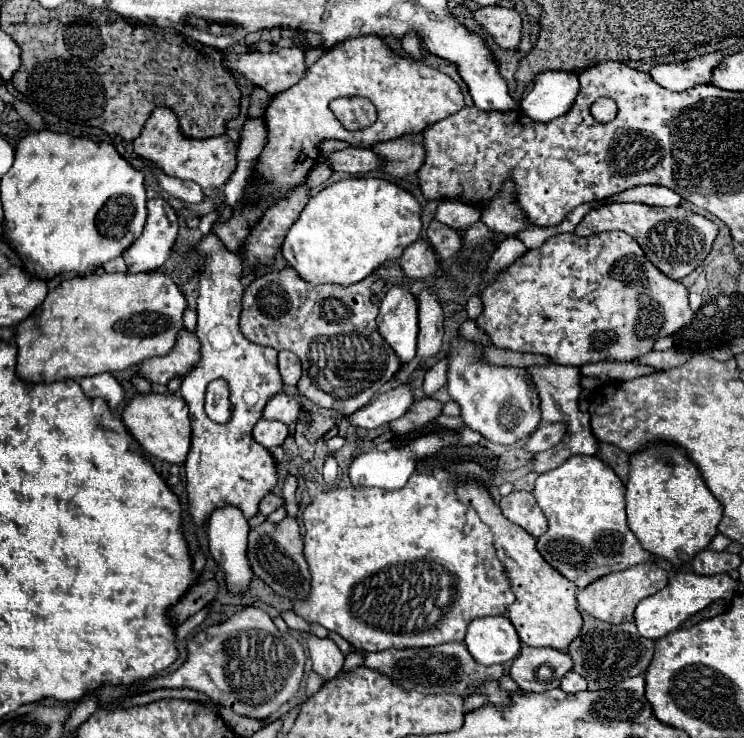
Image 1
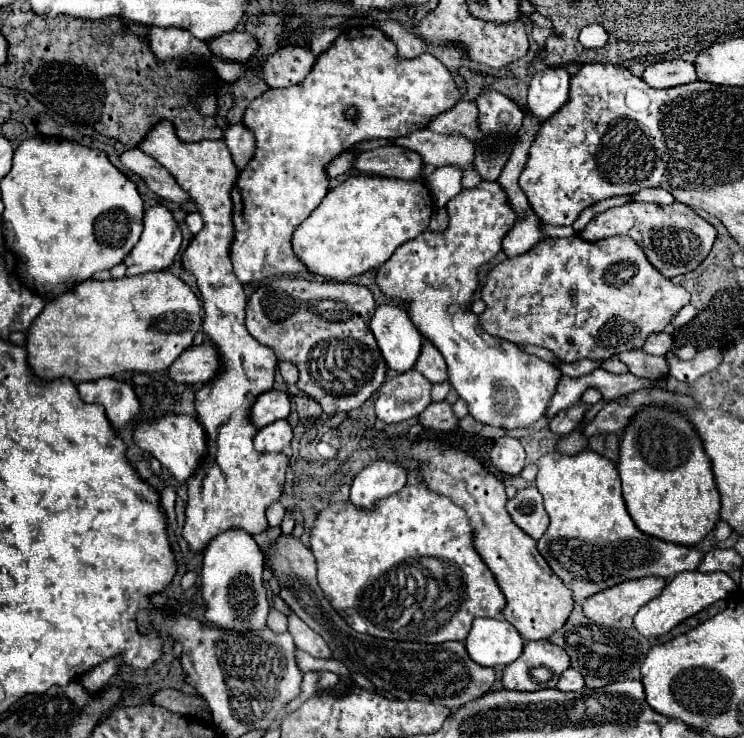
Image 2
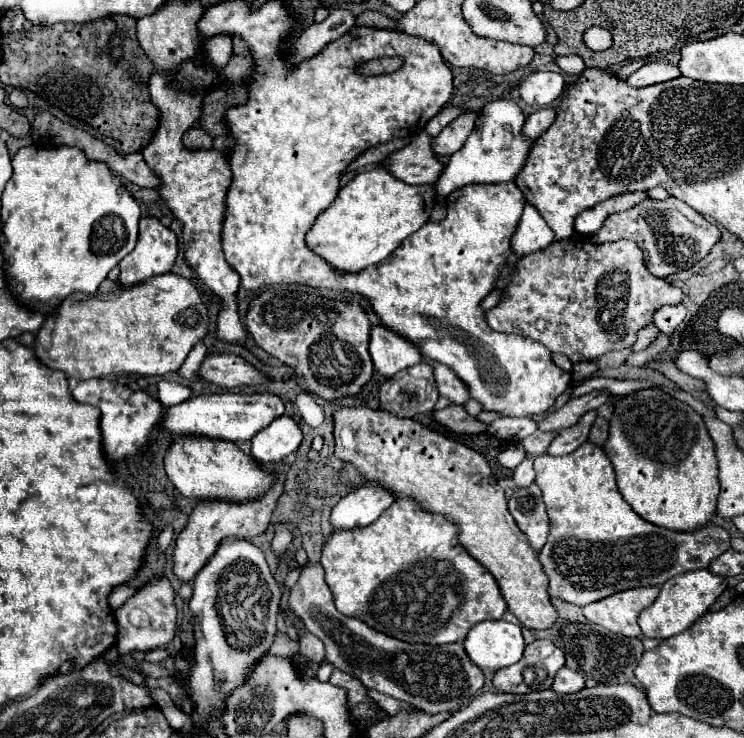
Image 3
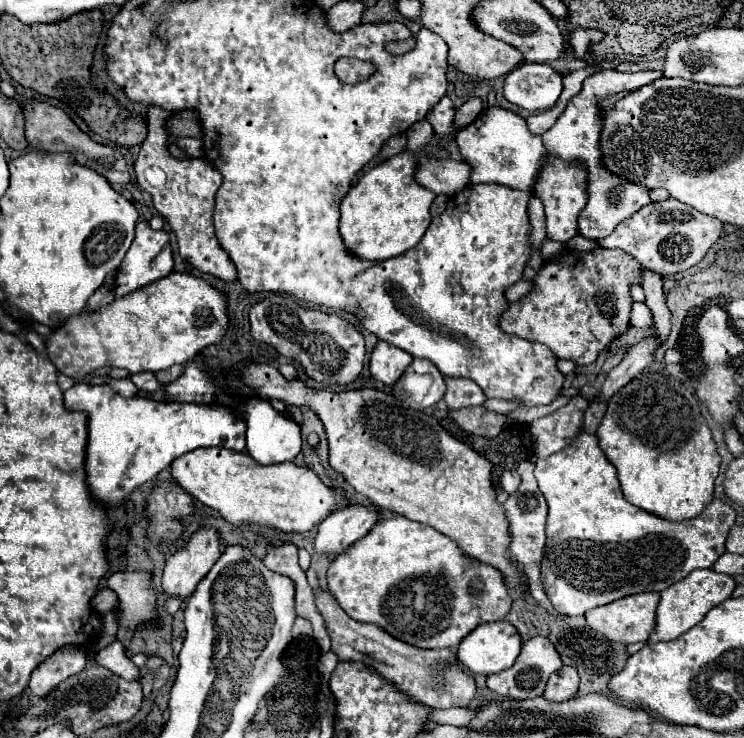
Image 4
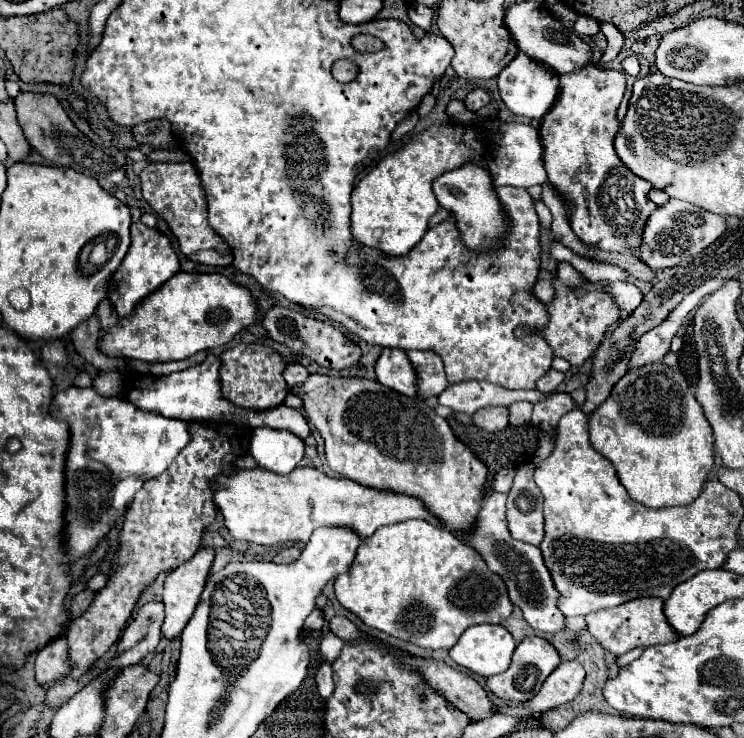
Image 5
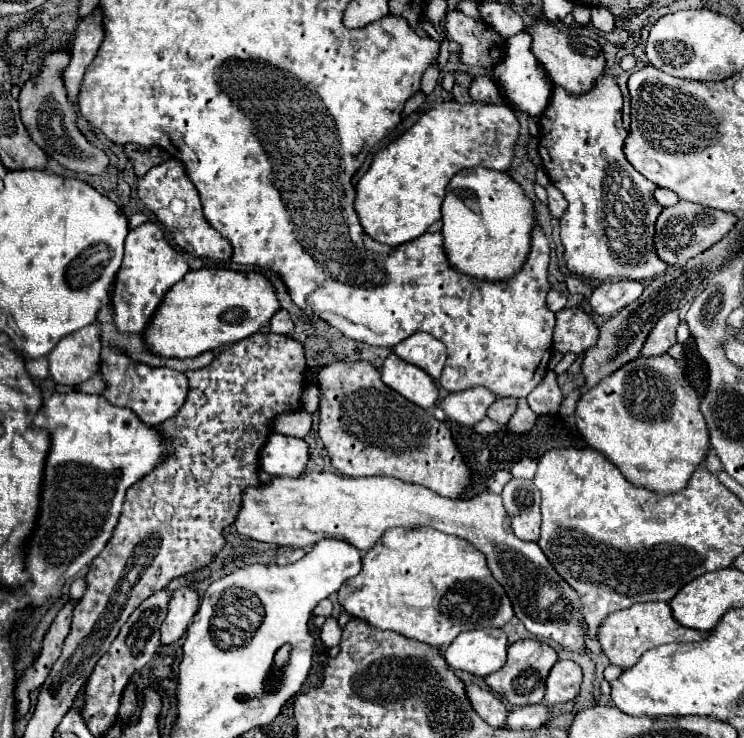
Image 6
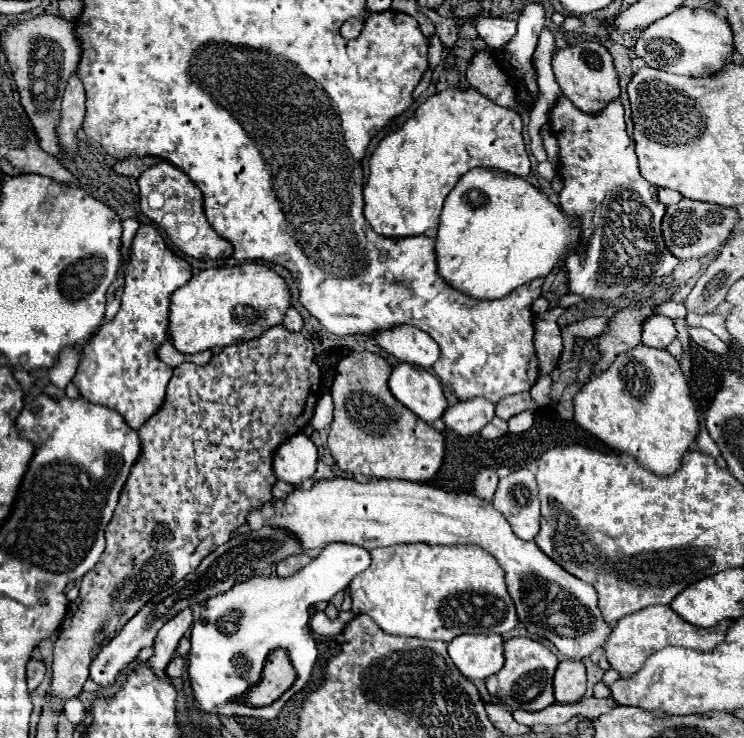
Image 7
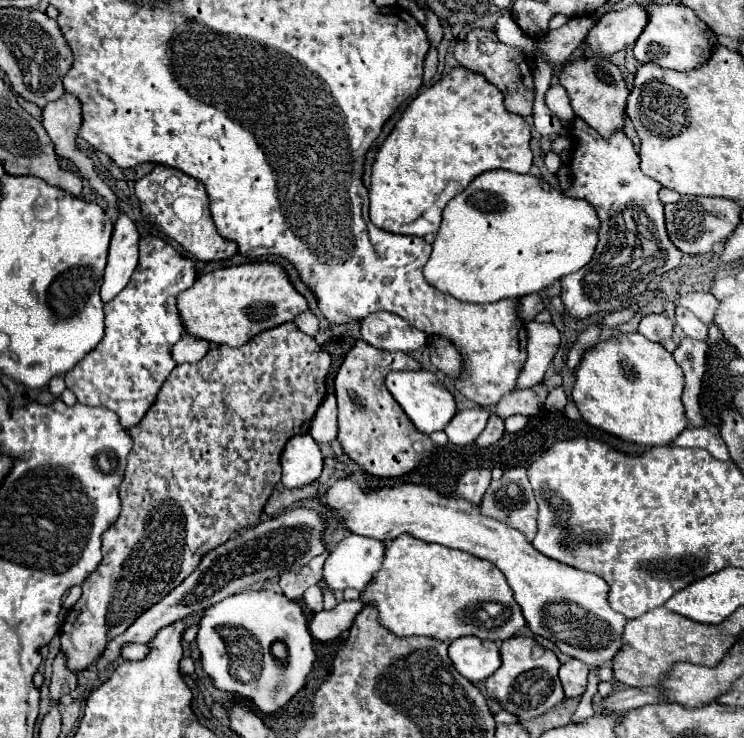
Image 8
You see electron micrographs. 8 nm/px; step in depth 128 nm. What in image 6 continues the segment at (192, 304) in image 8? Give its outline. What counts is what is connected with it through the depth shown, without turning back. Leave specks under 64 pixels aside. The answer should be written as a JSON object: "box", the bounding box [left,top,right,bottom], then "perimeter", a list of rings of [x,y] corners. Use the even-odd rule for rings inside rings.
{"box":[144,266,278,358],"perimeter":[[[224,266],[190,270],[164,296],[144,332],[144,340],[154,354],[194,358],[204,350],[234,344],[256,334],[278,310],[276,290],[262,272],[236,272]]]}

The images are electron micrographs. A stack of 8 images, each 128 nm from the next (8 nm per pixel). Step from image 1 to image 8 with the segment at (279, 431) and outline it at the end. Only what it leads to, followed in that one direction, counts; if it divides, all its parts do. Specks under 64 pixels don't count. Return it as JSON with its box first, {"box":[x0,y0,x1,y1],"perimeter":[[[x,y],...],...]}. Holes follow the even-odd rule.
{"box":[282,434,322,488],"perimeter":[[[300,434],[288,440],[282,452],[282,484],[300,488],[312,484],[322,474],[322,454],[310,434]]]}

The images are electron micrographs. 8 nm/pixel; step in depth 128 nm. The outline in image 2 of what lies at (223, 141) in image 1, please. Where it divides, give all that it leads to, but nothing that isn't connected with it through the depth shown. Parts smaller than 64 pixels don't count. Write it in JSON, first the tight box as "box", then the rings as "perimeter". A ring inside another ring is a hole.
{"box":[140,120,288,554],"perimeter":[[[162,120],[140,144],[140,150],[154,160],[158,160],[188,192],[190,202],[194,202],[198,214],[204,220],[204,228],[196,234],[196,240],[192,240],[182,254],[182,266],[194,274],[202,300],[204,300],[204,322],[202,328],[204,332],[216,342],[220,350],[220,358],[224,362],[224,368],[220,370],[220,376],[214,378],[210,384],[202,386],[196,392],[196,412],[198,420],[204,426],[208,434],[208,458],[204,460],[202,468],[188,480],[188,506],[186,506],[186,524],[182,530],[182,538],[188,542],[188,548],[194,554],[200,554],[206,550],[206,544],[214,540],[220,532],[242,528],[250,536],[256,536],[260,532],[268,530],[268,520],[266,520],[266,508],[274,502],[284,492],[284,478],[286,478],[286,468],[288,468],[288,458],[286,454],[260,454],[256,452],[252,444],[252,434],[256,434],[256,428],[248,420],[248,408],[252,406],[254,398],[266,390],[272,388],[274,382],[274,370],[276,370],[276,356],[272,348],[262,346],[256,342],[246,326],[244,326],[244,306],[246,306],[246,296],[242,290],[242,284],[236,280],[230,264],[230,244],[234,238],[234,226],[232,226],[232,200],[230,200],[230,190],[236,182],[238,168],[234,166],[234,160],[222,140],[210,140],[210,142],[198,142],[198,144],[186,144],[176,136],[174,124],[168,120]]]}

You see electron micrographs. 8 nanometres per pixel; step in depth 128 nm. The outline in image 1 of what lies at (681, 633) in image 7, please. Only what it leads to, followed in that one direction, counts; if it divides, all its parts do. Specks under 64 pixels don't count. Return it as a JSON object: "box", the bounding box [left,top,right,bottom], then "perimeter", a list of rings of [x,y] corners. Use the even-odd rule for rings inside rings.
{"box":[578,562,668,624],"perimeter":[[[646,562],[646,564],[632,566],[622,572],[614,572],[610,576],[604,576],[604,578],[592,582],[588,588],[578,592],[578,608],[588,612],[590,616],[602,620],[602,622],[608,622],[608,624],[632,622],[632,614],[634,614],[634,608],[638,606],[638,602],[656,594],[666,584],[668,584],[666,570],[660,564]]]}

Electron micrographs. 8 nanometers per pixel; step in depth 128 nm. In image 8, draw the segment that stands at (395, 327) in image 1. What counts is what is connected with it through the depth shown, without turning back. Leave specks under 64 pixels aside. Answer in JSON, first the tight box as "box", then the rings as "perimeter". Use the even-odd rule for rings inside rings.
{"box":[386,370,458,434],"perimeter":[[[408,370],[406,372],[390,372],[390,376],[386,378],[386,388],[396,398],[396,402],[402,406],[402,410],[412,420],[416,430],[420,430],[424,434],[444,430],[446,424],[458,412],[454,394],[436,378],[434,372],[426,372],[426,370],[420,370],[420,372],[408,372]]]}

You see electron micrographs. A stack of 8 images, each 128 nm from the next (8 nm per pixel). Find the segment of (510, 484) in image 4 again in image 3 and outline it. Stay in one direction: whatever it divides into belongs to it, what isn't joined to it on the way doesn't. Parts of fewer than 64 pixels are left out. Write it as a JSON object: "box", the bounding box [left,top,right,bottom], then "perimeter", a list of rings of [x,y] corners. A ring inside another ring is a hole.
{"box":[512,458,534,486],"perimeter":[[[524,458],[520,462],[520,466],[514,470],[512,480],[514,480],[516,486],[530,486],[534,482],[534,470],[532,470],[532,460],[530,458]]]}

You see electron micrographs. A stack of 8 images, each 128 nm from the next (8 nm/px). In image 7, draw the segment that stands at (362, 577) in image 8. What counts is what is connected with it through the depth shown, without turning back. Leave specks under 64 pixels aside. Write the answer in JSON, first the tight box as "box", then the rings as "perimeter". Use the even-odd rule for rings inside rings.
{"box":[188,542,372,720],"perimeter":[[[334,542],[328,544],[320,552],[320,556],[316,556],[304,570],[296,572],[290,578],[254,576],[244,584],[236,584],[226,594],[208,600],[208,604],[202,606],[200,620],[192,626],[192,646],[188,654],[188,674],[198,706],[210,714],[252,716],[264,720],[276,718],[282,706],[306,686],[318,658],[316,642],[308,628],[308,608],[318,600],[330,600],[336,592],[348,588],[354,576],[364,572],[370,562],[372,558],[366,548],[360,548],[358,544]],[[274,648],[288,650],[298,674],[296,682],[278,698],[278,704],[254,708],[238,702],[236,698],[240,698],[260,682],[266,656]]]}

